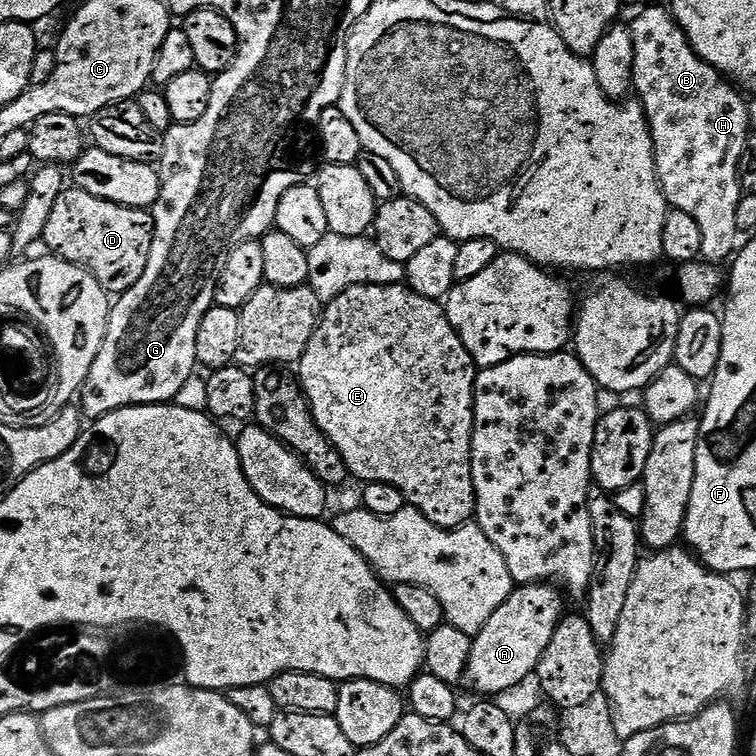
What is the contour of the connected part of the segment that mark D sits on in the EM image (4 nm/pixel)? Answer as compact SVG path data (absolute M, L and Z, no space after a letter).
M72 186L54 202L42 240L53 248L51 251L57 257L88 269L107 293L123 294L142 278L155 235L156 223L151 211L112 204Z

